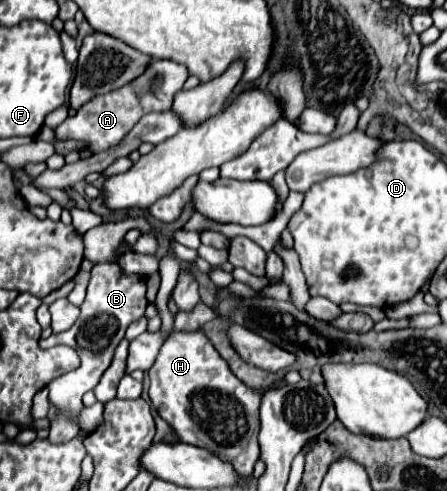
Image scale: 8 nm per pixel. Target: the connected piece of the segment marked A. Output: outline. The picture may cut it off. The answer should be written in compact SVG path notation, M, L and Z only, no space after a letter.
M153 60L141 76L131 80L119 90L107 92L105 96L95 96L91 102L83 104L73 116L69 116L63 124L59 124L55 132L55 140L81 140L87 142L87 150L91 154L103 152L123 140L125 134L149 112L165 112L173 104L173 96L183 88L189 72L185 66L173 60Z

